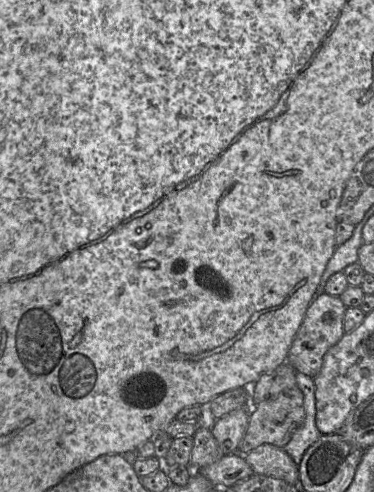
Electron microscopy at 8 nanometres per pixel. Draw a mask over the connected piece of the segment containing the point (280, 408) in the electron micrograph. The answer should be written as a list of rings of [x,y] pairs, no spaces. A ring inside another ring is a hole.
[[[297,386],[286,389],[271,399],[252,405],[248,427],[238,448],[238,453],[241,455],[246,455],[264,444],[284,448],[305,419],[304,396]]]

